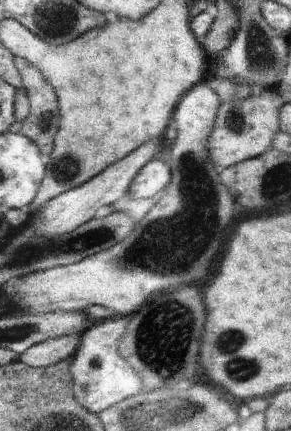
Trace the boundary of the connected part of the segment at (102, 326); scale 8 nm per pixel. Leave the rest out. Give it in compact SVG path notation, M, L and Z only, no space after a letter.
M122 316L112 318L108 322L100 322L98 326L81 334L82 340L73 357L70 358L69 367L72 378L74 378L74 398L90 412L98 414L98 412L106 410L108 406L114 406L116 402L120 402L128 396L134 396L142 388L140 378L134 374L134 370L130 366L124 364L124 358L120 358L120 354L118 354L116 342L124 328L126 328L126 324L124 324Z

